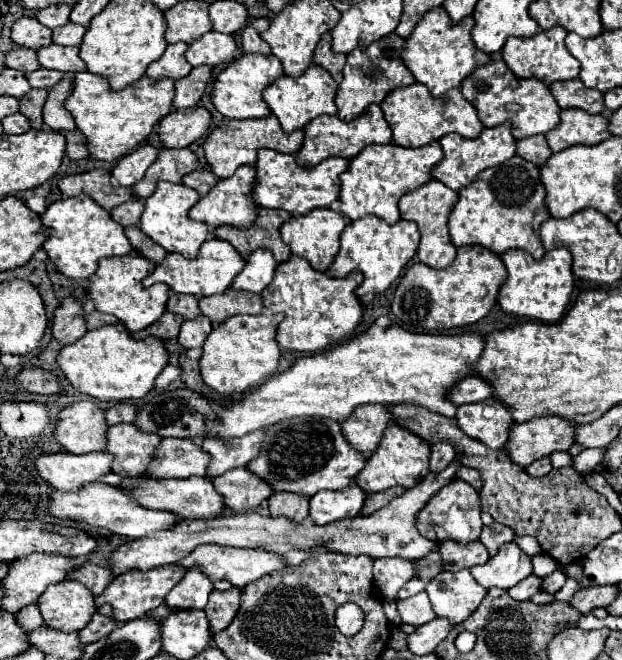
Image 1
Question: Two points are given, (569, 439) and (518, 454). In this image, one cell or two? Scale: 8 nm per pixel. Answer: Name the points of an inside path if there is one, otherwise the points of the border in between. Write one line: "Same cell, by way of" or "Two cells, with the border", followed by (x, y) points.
Same cell, by way of (542, 449)

